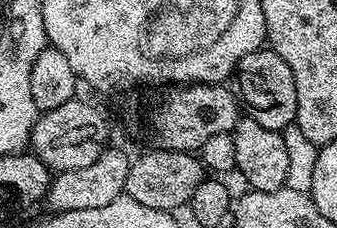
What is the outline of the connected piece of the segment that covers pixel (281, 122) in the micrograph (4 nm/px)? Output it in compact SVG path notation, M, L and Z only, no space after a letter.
M269 46L257 48L252 54L244 54L238 65L234 67L232 88L238 103L249 119L260 122L260 126L268 126L268 130L283 133L296 121L296 78L292 78L292 70L280 54L276 54Z

